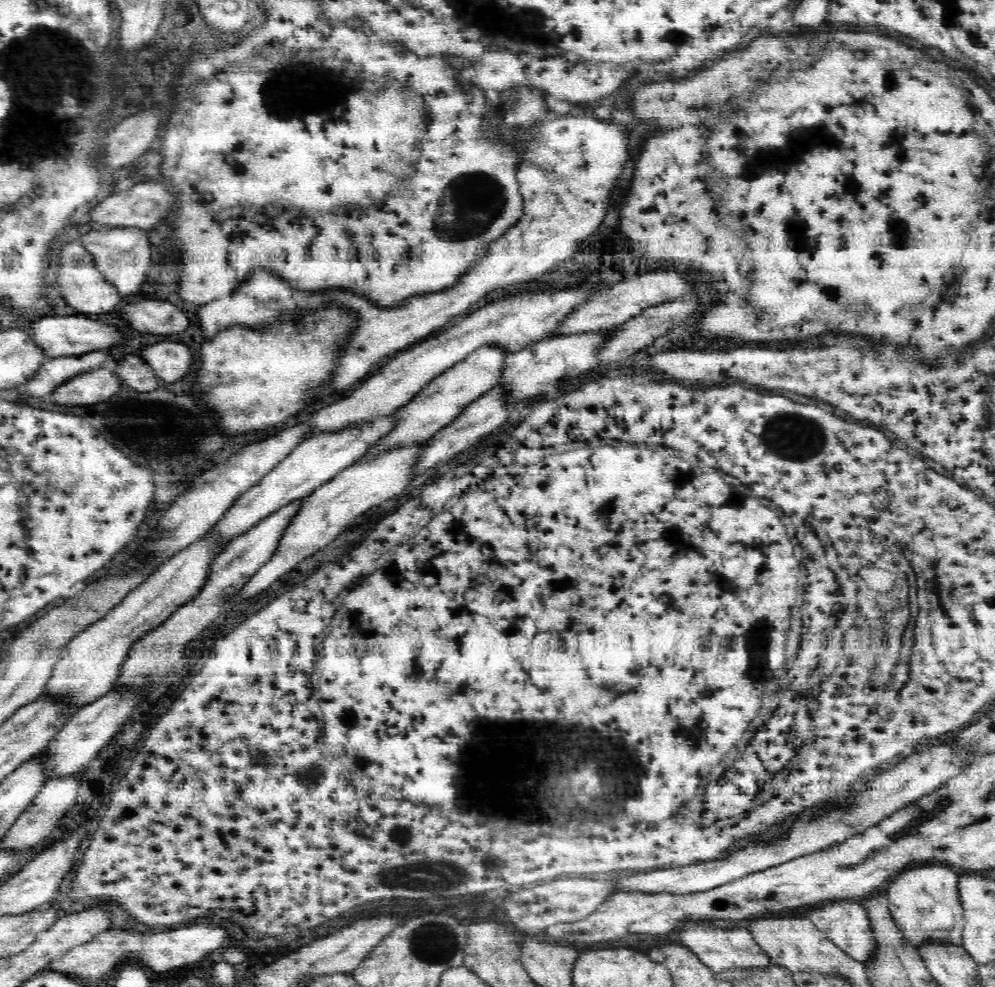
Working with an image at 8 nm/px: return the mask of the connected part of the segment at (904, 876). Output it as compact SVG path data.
M936 863L918 864L916 868L906 869L894 880L889 882L886 889L890 914L903 932L903 936L916 948L924 944L956 944L963 945L962 934L963 908L959 899L958 882L960 873L950 866Z

